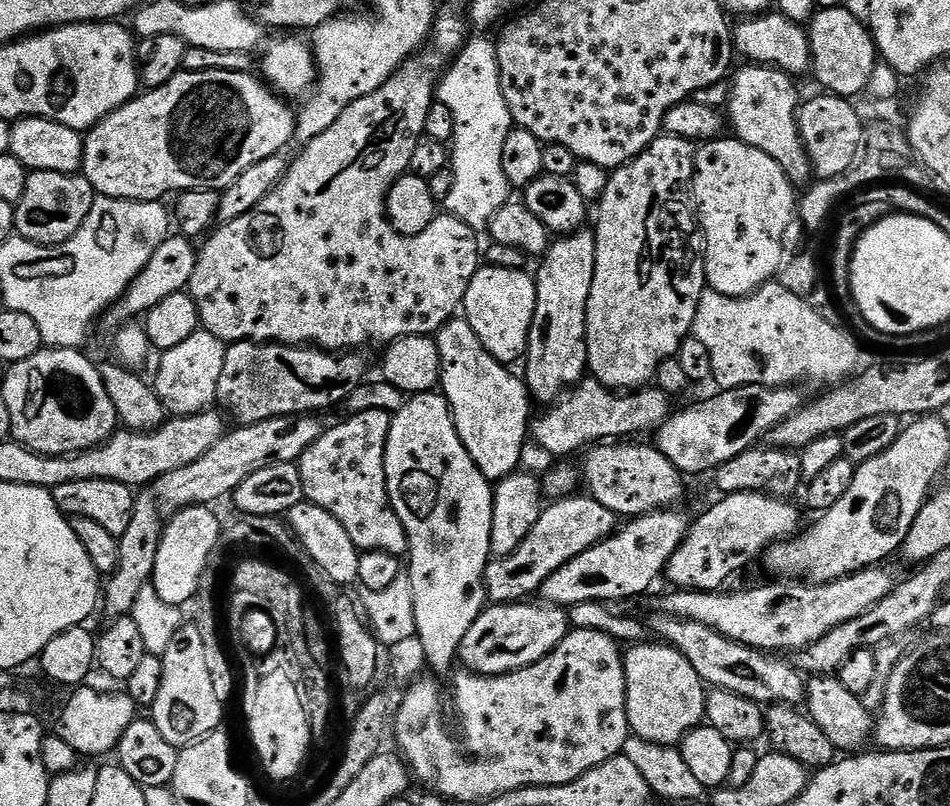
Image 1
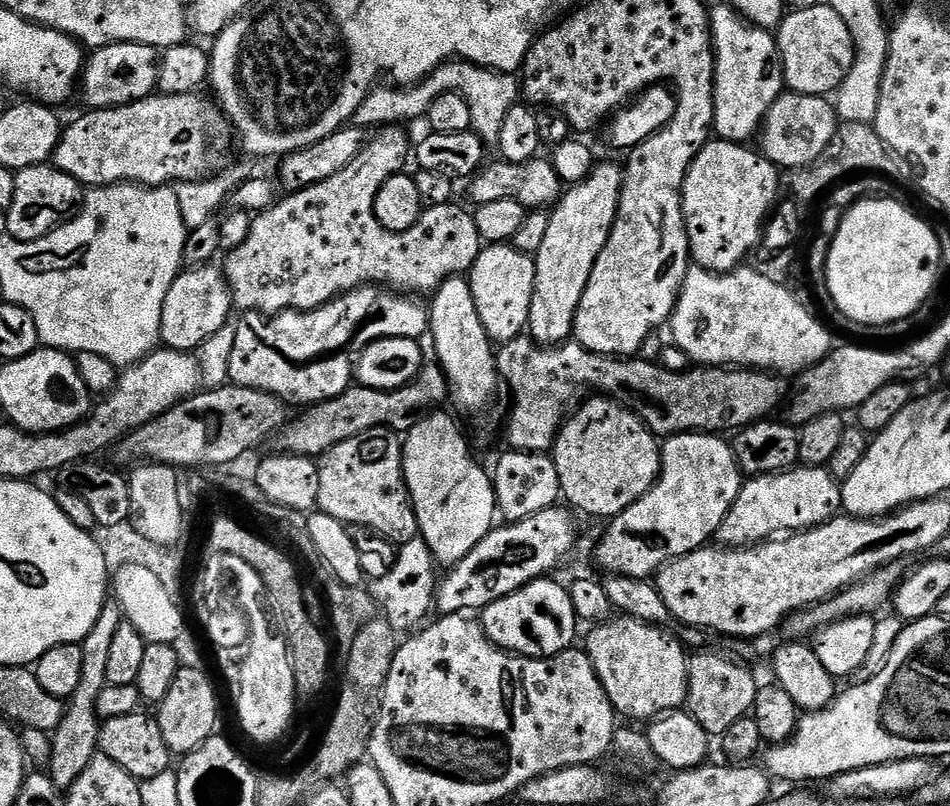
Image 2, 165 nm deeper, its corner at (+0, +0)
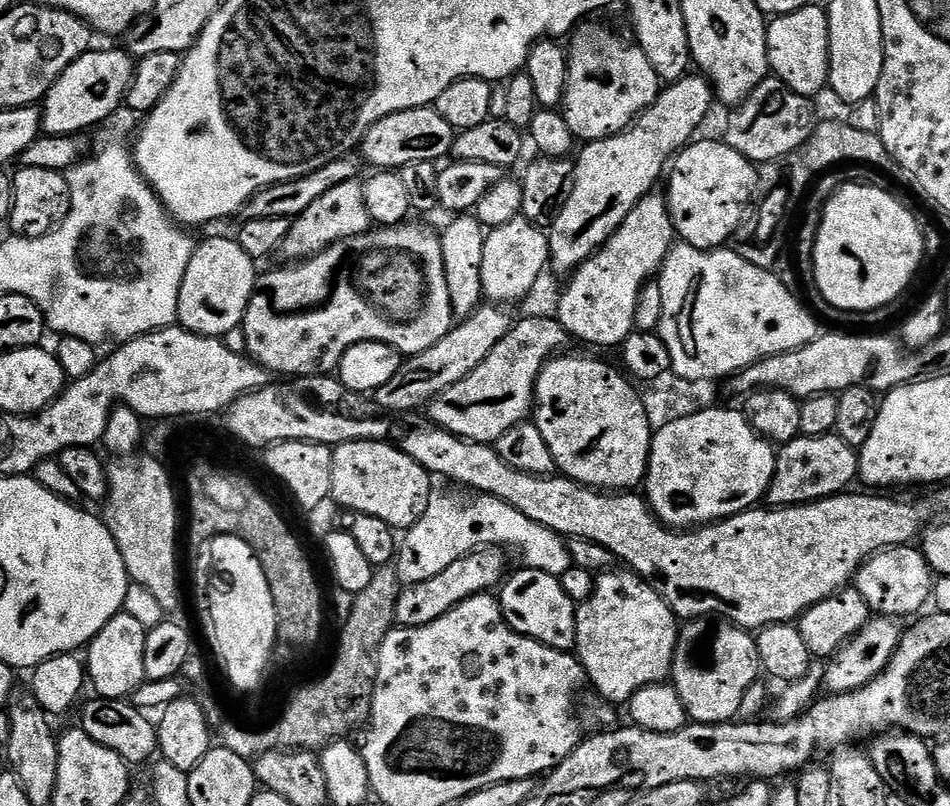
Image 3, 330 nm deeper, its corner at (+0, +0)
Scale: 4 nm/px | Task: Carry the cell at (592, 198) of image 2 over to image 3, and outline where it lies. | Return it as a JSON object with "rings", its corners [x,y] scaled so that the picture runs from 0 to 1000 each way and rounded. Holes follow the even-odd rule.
{"rings":[[[722,92],[717,99],[706,100],[659,163],[633,174],[620,174],[612,182],[615,185],[612,186],[611,195],[608,189],[604,199],[602,231],[594,244],[588,266],[575,288],[580,336],[594,337],[593,340],[605,337],[646,292],[651,280],[655,280],[659,266],[663,266],[663,261],[667,261],[672,249],[692,232],[691,222],[700,217],[704,200],[734,167],[732,164],[744,146],[749,129],[752,130],[752,115],[748,104],[736,92]]]}

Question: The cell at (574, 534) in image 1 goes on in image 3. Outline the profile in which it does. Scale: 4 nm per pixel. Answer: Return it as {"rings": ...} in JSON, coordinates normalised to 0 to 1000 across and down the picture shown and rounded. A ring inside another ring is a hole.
{"rings":[[[521,680],[496,685],[494,690],[482,692],[482,697],[474,697],[474,702],[465,707],[465,712],[457,712],[457,717],[448,722],[426,728],[415,752],[416,773],[423,779],[443,779],[465,767],[465,762],[482,752],[491,742],[513,736],[518,728],[521,731],[533,715],[531,690],[529,684]]]}

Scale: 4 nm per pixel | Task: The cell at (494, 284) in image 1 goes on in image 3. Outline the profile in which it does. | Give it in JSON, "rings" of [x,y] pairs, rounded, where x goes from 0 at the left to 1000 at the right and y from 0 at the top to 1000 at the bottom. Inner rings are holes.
{"rings":[[[544,270],[531,280],[517,284],[511,292],[507,323],[505,325],[505,349],[509,367],[526,380],[539,380],[564,352],[572,333],[578,331],[577,294],[565,279],[554,272]]]}

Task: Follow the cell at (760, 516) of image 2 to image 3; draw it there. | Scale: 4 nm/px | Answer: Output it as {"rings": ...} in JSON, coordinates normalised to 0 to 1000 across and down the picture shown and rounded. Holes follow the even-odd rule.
{"rings":[[[879,538],[869,541],[839,541],[824,552],[817,562],[817,582],[808,603],[807,624],[815,630],[832,630],[836,625],[854,625],[857,620],[867,620],[872,615],[883,615],[894,604],[896,596],[902,594],[905,567],[902,557],[891,553],[886,543]]]}

